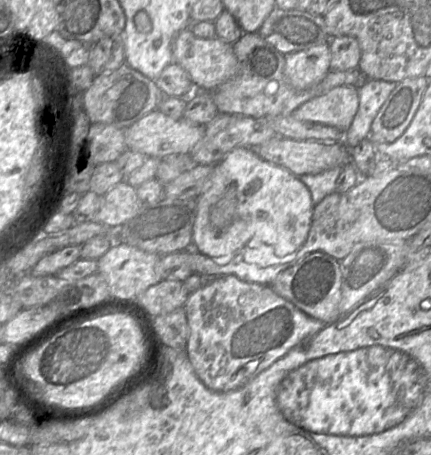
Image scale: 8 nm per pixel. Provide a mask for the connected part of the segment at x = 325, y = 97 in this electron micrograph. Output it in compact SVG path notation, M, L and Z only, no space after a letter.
M338 86L303 103L291 116L298 121L331 126L345 133L351 126L358 106L357 88Z

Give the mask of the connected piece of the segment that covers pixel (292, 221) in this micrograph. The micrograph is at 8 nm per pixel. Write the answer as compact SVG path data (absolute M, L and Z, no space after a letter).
M237 147L213 166L196 198L192 248L213 259L234 251L267 245L278 257L297 251L311 226L313 203L309 189L288 170L262 160L250 147Z

